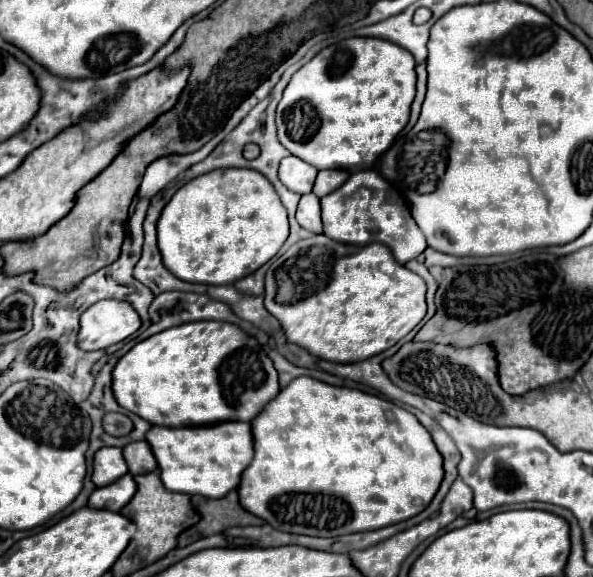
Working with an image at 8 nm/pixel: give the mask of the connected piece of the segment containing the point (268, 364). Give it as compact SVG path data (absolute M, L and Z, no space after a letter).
M189 322L153 334L135 344L113 368L113 396L117 404L153 426L207 426L217 422L249 422L279 392L277 370L253 336L227 322Z

